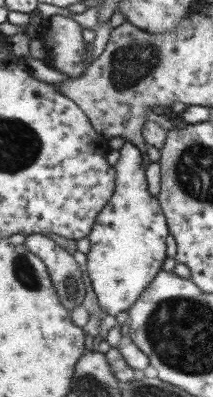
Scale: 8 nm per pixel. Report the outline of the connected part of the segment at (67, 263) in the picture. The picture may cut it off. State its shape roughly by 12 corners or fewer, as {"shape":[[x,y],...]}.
{"shape":[[43,234],[25,247],[45,263],[60,303],[83,304],[85,271]]}

